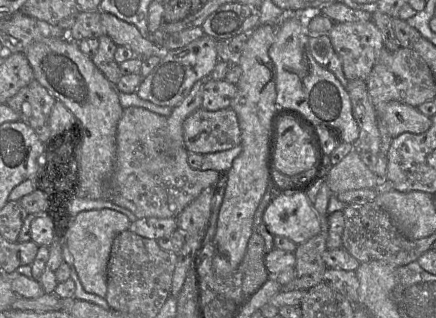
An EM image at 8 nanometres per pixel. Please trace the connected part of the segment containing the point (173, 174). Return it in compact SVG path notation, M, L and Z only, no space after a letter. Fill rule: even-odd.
M127 107L117 125L116 161L114 171L107 182L107 195L100 200L110 201L133 212L136 218L176 218L200 193L215 186L220 173L216 170L194 169L187 161L187 149L175 144L168 136L167 117L141 107Z

